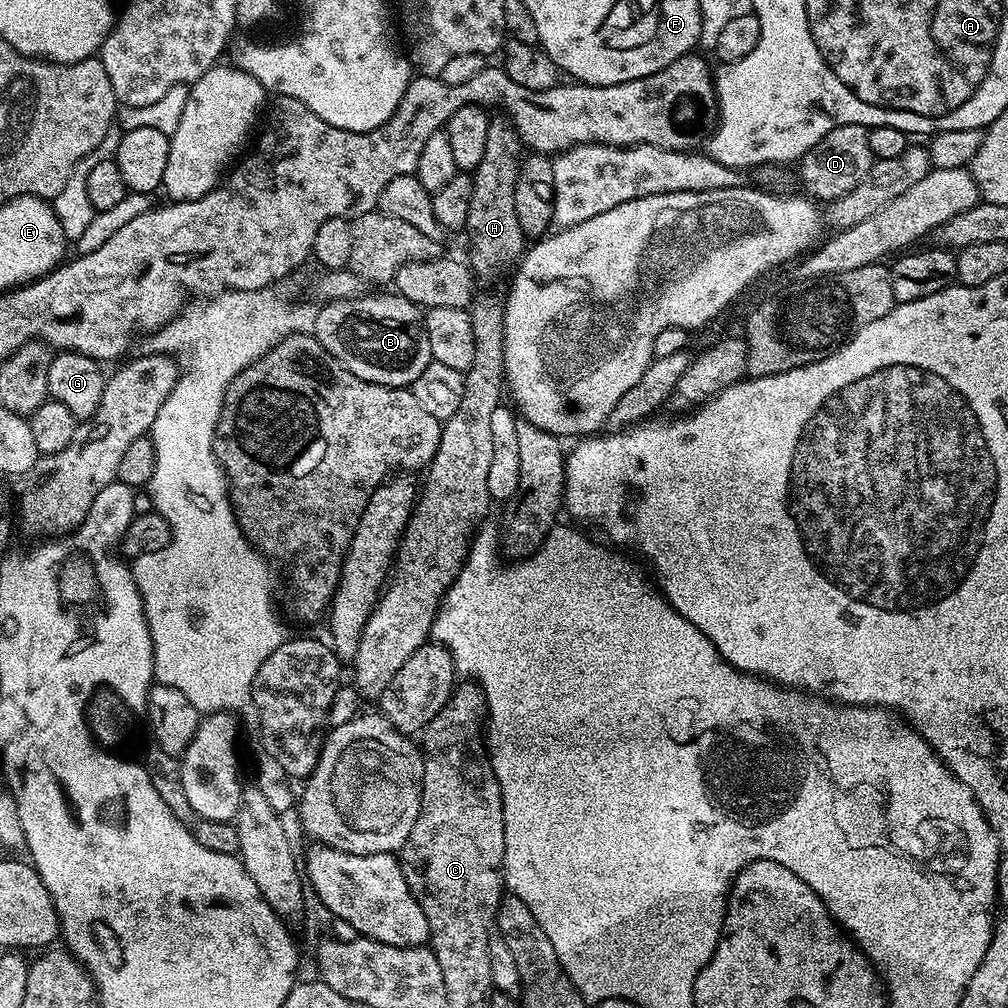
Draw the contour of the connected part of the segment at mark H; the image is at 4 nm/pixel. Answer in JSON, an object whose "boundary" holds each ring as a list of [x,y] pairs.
{"boundary":[[[499,119],[489,123],[485,153],[472,173],[474,193],[471,195],[470,211],[464,227],[472,250],[470,267],[477,277],[487,272],[504,272],[508,267],[511,269],[526,251],[526,237],[518,226],[513,196],[524,148],[511,123],[507,119]]]}

